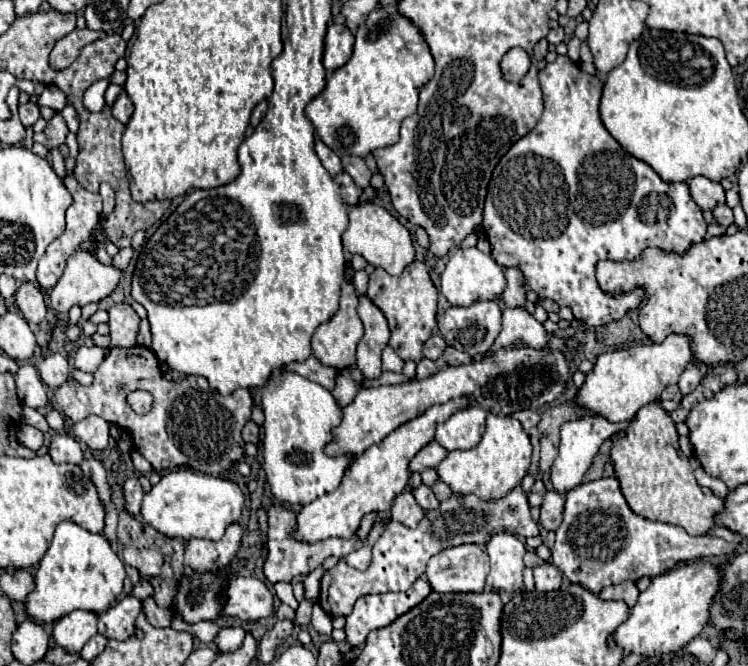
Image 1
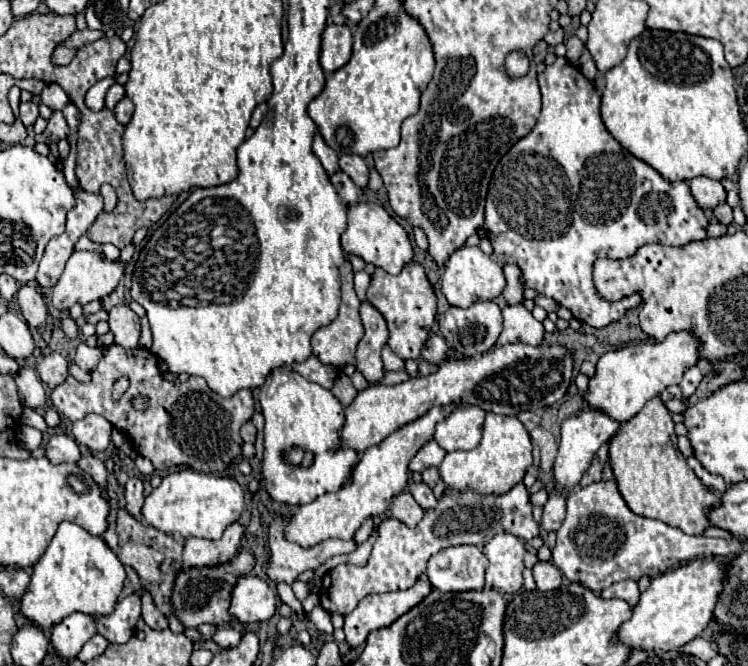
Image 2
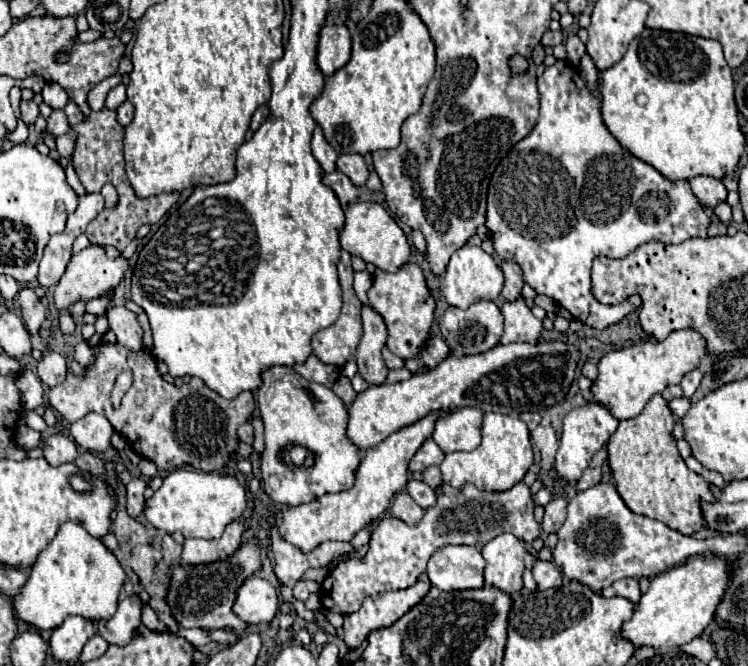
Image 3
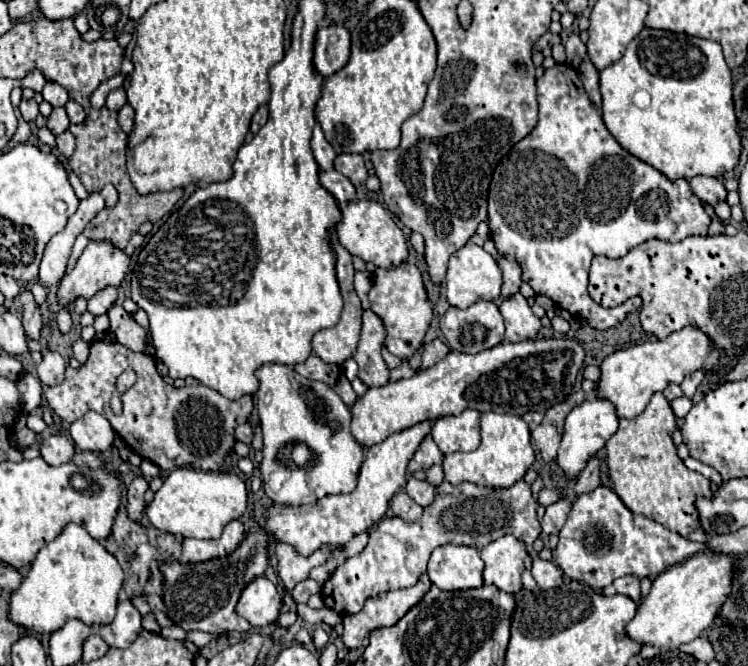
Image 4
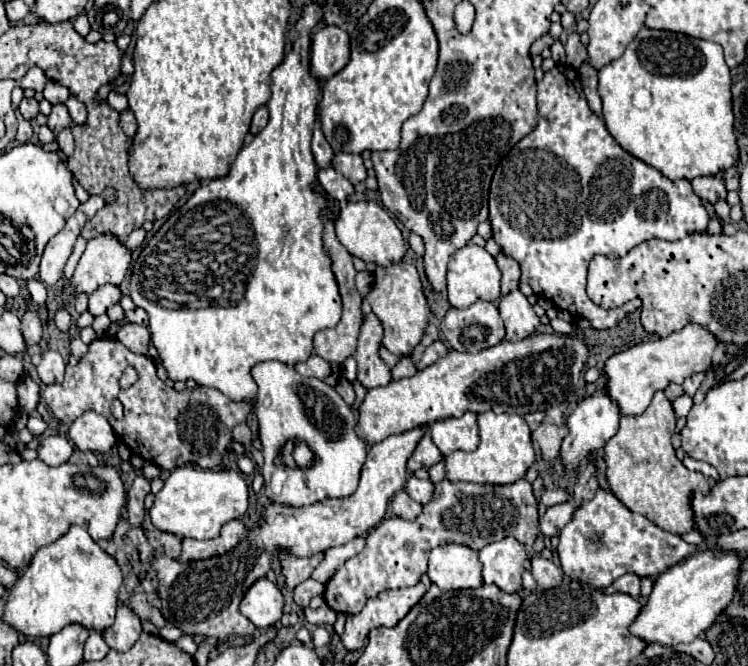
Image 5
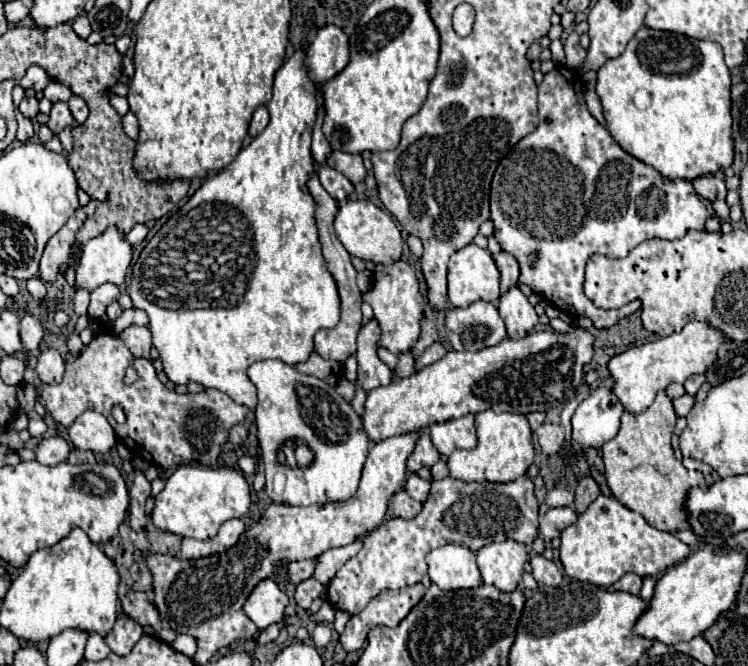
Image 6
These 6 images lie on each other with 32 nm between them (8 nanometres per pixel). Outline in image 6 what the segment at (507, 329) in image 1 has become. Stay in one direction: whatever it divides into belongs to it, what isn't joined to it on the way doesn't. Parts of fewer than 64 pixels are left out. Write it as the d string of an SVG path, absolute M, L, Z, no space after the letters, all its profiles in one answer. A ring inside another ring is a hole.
M510 288L506 294L502 294L498 310L506 324L508 338L512 340L524 338L538 324L538 314L534 312L534 306L528 302L528 298L520 292L520 288Z

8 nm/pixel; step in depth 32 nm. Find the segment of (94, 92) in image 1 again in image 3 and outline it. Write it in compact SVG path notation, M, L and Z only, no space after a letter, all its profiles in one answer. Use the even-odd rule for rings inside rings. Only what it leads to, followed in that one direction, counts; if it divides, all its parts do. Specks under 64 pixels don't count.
M114 74L110 78L104 78L100 84L96 84L90 92L88 92L88 106L92 110L102 110L104 108L104 100L106 94L110 92L110 88L114 88L116 84L120 84L120 74Z

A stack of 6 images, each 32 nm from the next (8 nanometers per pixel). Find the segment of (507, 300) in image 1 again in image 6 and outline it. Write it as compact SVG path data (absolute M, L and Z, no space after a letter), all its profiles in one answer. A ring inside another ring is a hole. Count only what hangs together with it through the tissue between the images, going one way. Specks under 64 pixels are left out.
M498 252L494 256L494 262L502 274L502 282L500 282L500 288L502 292L508 292L512 286L518 284L518 276L520 276L520 268L518 268L518 262L514 256L508 256L506 252Z

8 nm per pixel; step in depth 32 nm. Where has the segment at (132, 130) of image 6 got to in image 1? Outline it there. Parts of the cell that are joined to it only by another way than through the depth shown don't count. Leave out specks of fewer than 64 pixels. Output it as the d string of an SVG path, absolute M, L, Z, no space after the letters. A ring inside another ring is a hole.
M120 94L116 98L116 102L112 104L112 114L122 122L122 124L128 124L130 116L132 116L132 100L126 96L126 94Z

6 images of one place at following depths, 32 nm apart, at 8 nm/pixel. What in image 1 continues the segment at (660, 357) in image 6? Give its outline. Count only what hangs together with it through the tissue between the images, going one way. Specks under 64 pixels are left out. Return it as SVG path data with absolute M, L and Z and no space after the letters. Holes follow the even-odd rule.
M670 334L662 344L630 346L624 350L614 350L600 354L594 368L586 374L582 388L578 388L574 404L588 410L590 414L602 416L608 422L624 424L636 416L636 412L658 400L662 390L670 384L678 384L680 372L692 362L692 346L686 336Z

